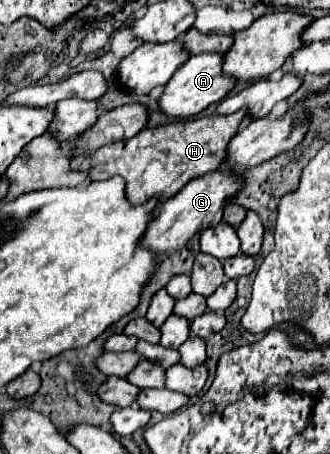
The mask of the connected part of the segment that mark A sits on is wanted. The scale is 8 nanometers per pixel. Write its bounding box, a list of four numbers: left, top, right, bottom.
[160,52,238,118]

